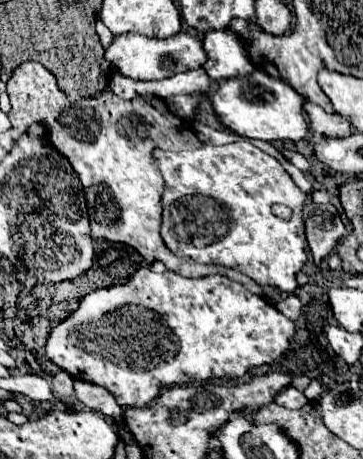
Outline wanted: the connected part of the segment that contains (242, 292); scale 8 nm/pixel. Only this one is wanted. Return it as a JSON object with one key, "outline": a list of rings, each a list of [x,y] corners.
{"outline":[[[140,268],[128,284],[100,288],[84,296],[78,310],[50,332],[46,356],[72,378],[108,388],[120,406],[146,406],[166,386],[240,378],[254,366],[272,364],[288,350],[292,336],[292,320],[226,276],[184,278],[174,272],[154,274],[150,268]]]}

